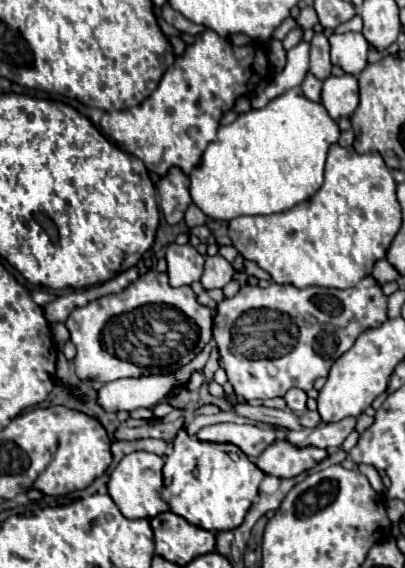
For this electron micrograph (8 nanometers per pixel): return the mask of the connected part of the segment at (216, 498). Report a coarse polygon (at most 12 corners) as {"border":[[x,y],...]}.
{"border":[[173,440],[161,498],[193,526],[241,526],[263,472],[233,444]]}

